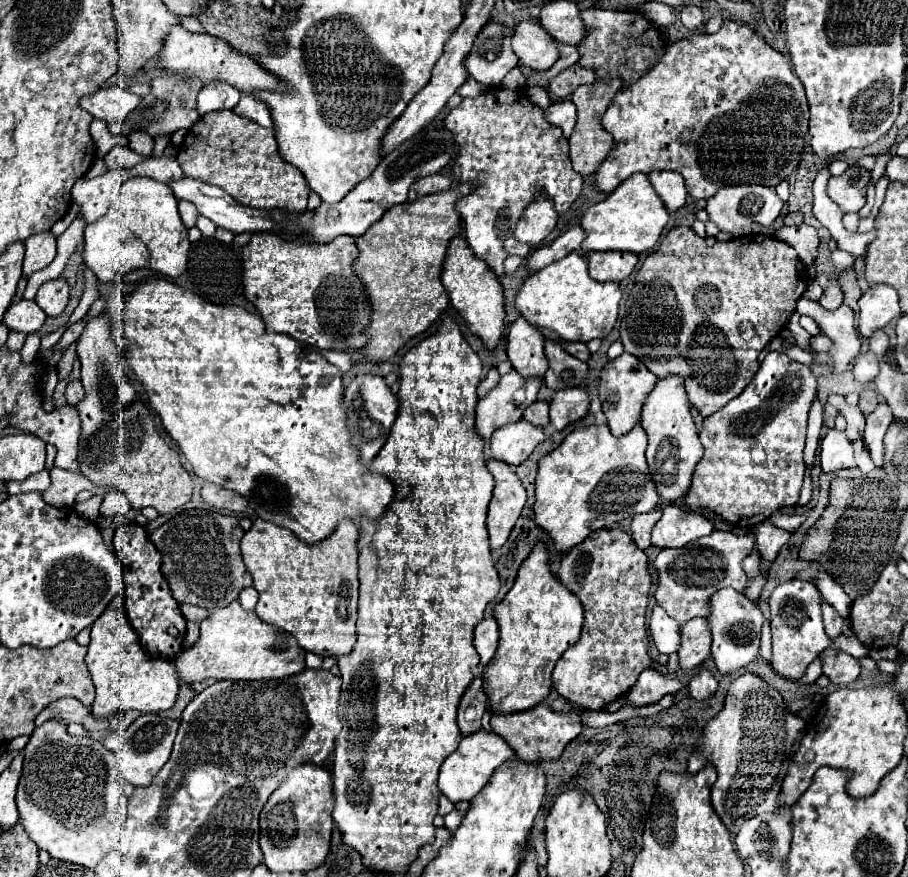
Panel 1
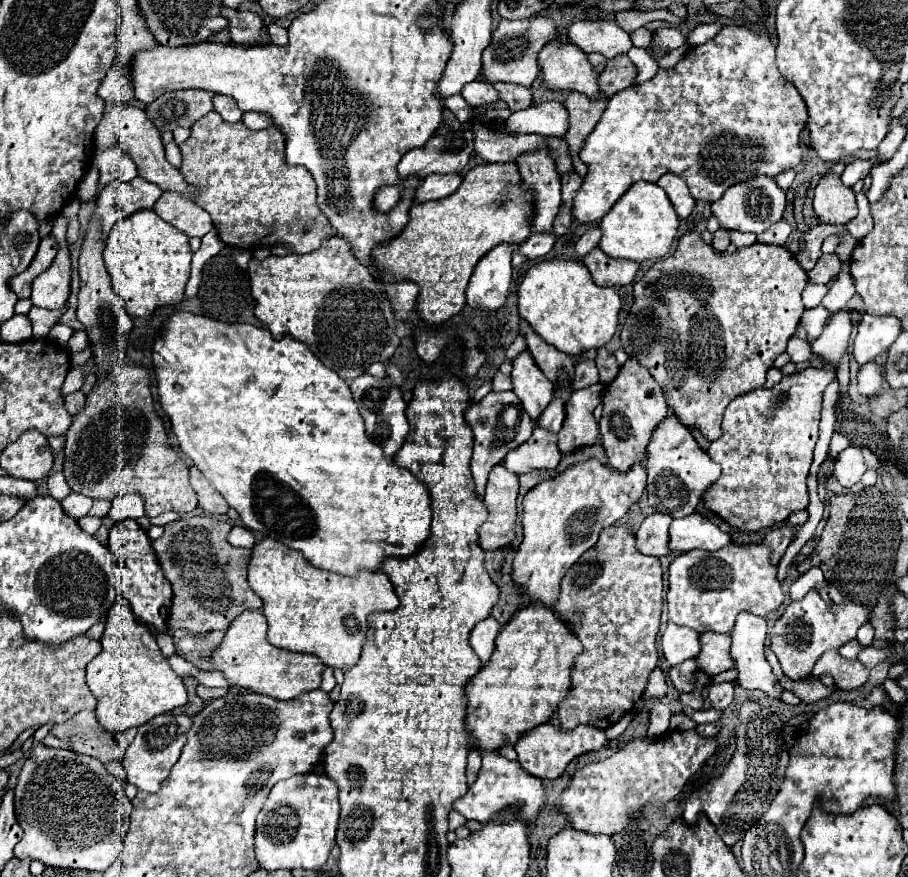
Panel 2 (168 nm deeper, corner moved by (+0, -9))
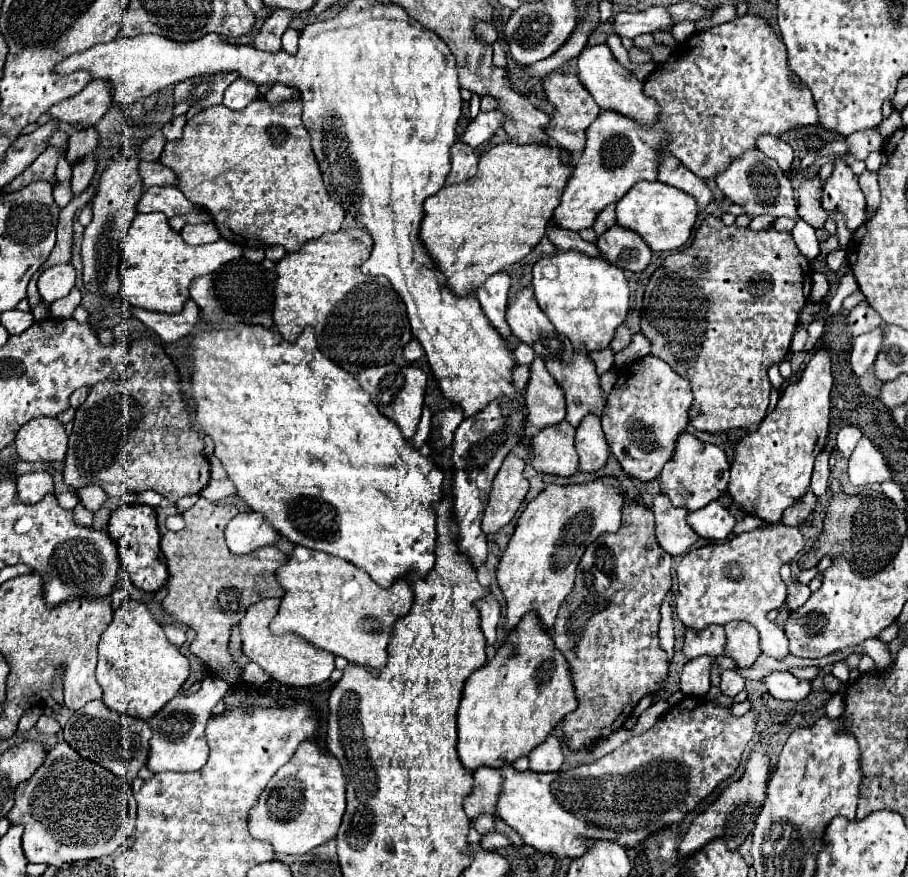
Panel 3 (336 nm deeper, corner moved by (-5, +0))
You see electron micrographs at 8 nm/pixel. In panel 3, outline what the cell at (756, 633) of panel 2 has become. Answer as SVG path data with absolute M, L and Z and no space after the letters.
M789 671L769 673L763 677L763 683L775 699L783 699L783 701L801 701L811 691L809 681L801 681L795 675L791 675Z

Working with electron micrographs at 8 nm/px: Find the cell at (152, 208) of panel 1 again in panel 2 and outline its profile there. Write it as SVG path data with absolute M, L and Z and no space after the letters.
M140 210L140 214L132 214L132 218L124 218L114 226L104 250L104 262L112 276L112 289L124 300L126 312L152 318L156 308L178 304L184 298L192 250L186 234L172 230L156 212Z

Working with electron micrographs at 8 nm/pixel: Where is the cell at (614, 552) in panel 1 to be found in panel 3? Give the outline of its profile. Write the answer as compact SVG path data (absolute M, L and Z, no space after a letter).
M629 503L623 507L623 521L617 533L603 533L589 545L577 567L577 579L569 597L561 603L553 637L557 649L567 657L573 671L573 685L577 689L577 709L563 719L565 743L571 749L585 747L591 739L609 737L617 731L627 717L631 715L637 701L657 689L657 681L667 673L667 655L659 647L657 629L659 629L659 609L661 601L669 593L671 565L673 559L663 551L653 533L655 521L651 509L645 505Z

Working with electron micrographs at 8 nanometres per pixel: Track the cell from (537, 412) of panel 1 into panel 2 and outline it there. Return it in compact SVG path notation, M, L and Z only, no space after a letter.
M554 398L548 404L548 408L544 410L544 414L540 416L538 426L546 428L546 430L552 430L552 432L558 432L562 428L564 418L566 418L566 402L562 398Z

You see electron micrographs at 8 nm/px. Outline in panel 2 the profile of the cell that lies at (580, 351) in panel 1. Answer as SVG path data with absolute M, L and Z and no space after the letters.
M582 360L576 364L576 376L572 380L572 388L580 390L586 386L598 384L598 368L594 360Z

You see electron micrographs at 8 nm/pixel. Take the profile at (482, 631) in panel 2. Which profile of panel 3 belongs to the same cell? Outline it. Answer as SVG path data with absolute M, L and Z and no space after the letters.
M491 595L481 599L477 603L477 607L479 607L479 613L481 613L481 631L487 639L487 645L495 645L497 625L499 625L499 619L501 619L501 607Z

